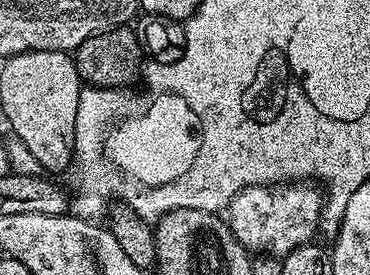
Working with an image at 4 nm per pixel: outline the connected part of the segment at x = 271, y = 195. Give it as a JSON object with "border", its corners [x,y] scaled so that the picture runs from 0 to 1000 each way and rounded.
{"border":[[[827,658],[784,669],[732,669],[705,676],[668,676],[641,713],[630,713],[622,749],[611,753],[608,793],[619,811],[635,869],[670,909],[670,916],[708,916],[722,931],[762,931],[792,916],[792,902],[819,895],[843,876],[868,836],[868,796],[878,720],[870,702],[849,691],[849,673]]]}

